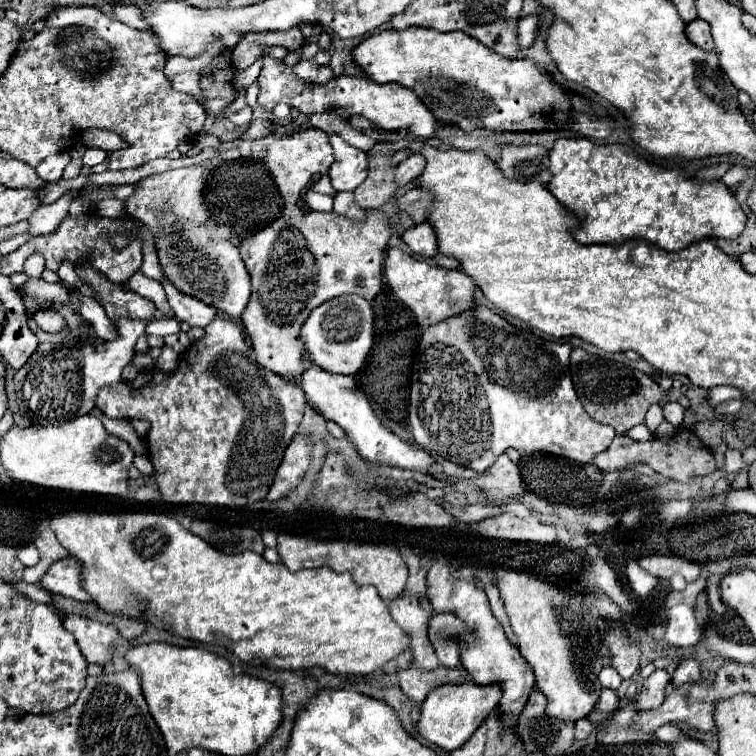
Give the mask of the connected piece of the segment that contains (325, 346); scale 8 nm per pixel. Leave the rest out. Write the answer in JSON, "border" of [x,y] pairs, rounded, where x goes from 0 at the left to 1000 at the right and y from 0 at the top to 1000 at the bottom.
{"border":[[[452,390],[426,401],[413,411],[407,425],[399,433],[397,448],[405,456],[405,470],[429,485],[431,491],[450,496],[471,496],[489,470],[489,462],[497,448],[497,417],[489,398],[476,390]]]}

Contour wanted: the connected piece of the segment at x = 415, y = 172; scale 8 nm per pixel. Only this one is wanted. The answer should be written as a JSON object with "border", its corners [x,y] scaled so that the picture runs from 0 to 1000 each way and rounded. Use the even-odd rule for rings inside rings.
{"border":[[[548,202],[542,208],[537,208],[526,221],[524,221],[524,242],[526,247],[534,247],[537,242],[548,239],[550,234],[556,234],[556,229],[563,221],[563,210],[556,202]]]}

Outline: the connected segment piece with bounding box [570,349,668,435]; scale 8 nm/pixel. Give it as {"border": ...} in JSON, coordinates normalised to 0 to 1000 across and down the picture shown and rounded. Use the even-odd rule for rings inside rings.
{"border":[[[759,462],[754,470],[754,499],[775,546],[791,560],[810,562],[820,575],[825,575],[839,562],[852,560],[857,538],[873,533],[884,522],[884,517],[876,515],[852,491],[828,485],[817,478],[786,472],[772,462]]]}

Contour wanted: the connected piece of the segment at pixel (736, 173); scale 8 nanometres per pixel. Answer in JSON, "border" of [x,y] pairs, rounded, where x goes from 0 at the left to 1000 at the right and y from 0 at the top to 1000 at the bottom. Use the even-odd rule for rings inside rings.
{"border":[[[968,221],[968,224],[955,234],[955,239],[958,239],[963,247],[968,247],[968,245],[979,242],[984,234],[987,234],[987,224],[984,224],[984,221]]]}

